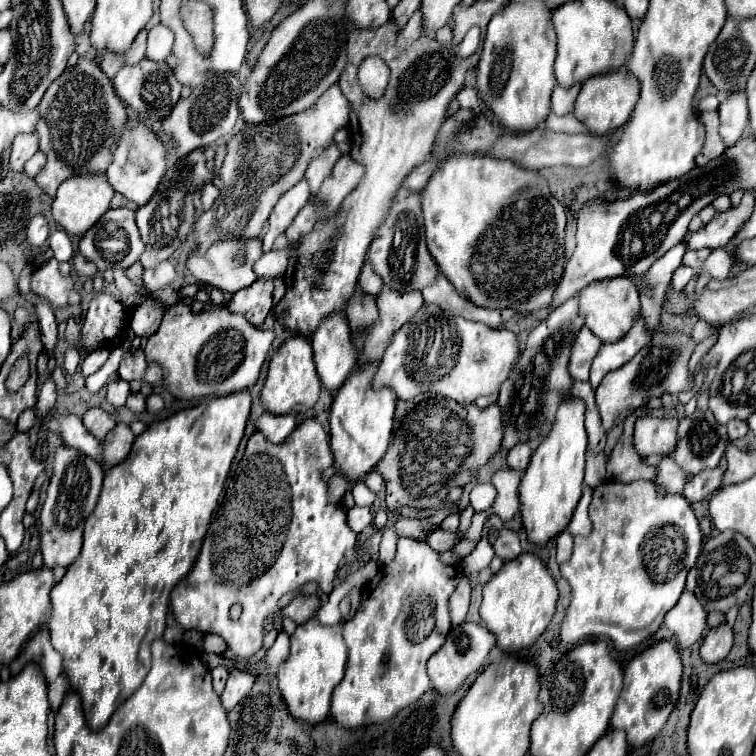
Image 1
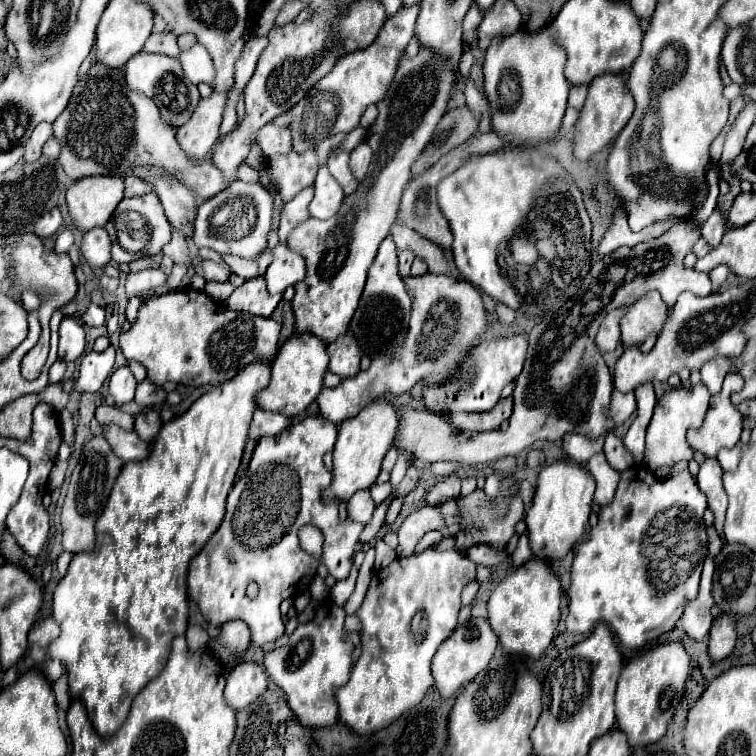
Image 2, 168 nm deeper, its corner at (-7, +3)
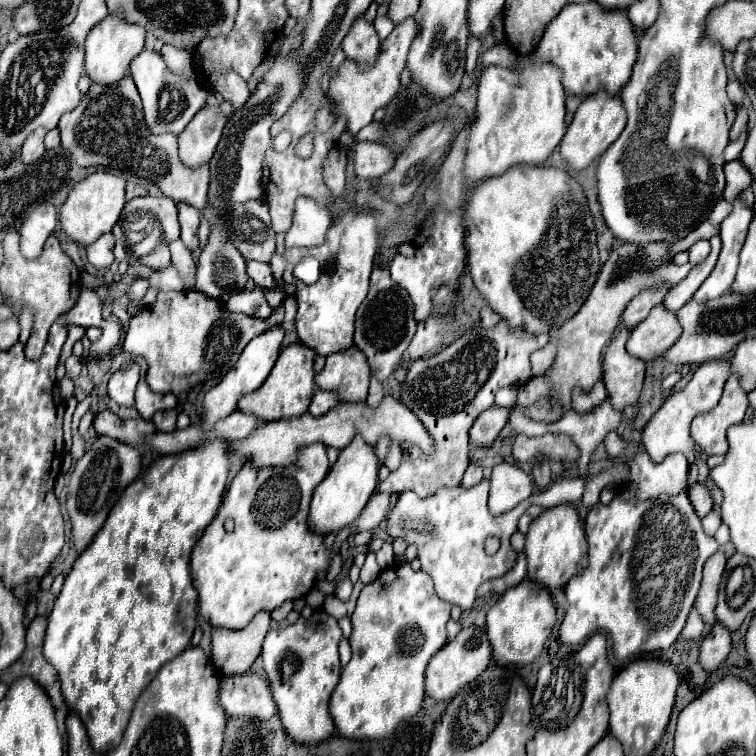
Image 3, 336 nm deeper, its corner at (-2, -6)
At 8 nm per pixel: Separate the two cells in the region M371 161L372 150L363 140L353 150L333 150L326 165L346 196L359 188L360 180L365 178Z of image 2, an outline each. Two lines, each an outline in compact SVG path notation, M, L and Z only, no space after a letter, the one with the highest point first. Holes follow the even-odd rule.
M365 140L350 150L350 168L357 180L365 178L372 161L372 150Z
M333 150L326 165L331 175L341 184L345 196L359 188L360 180L356 179L350 168L350 150Z

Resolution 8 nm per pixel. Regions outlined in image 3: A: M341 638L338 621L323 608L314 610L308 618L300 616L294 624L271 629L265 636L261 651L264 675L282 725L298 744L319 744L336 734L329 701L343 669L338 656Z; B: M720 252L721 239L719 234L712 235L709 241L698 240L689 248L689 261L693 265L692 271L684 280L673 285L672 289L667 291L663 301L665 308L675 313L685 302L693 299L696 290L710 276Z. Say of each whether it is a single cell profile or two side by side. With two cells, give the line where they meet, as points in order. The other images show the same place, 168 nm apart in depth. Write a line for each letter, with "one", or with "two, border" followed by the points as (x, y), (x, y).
A: one
B: two, border (709, 241), (710, 248), (707, 255), (699, 263), (693, 265)

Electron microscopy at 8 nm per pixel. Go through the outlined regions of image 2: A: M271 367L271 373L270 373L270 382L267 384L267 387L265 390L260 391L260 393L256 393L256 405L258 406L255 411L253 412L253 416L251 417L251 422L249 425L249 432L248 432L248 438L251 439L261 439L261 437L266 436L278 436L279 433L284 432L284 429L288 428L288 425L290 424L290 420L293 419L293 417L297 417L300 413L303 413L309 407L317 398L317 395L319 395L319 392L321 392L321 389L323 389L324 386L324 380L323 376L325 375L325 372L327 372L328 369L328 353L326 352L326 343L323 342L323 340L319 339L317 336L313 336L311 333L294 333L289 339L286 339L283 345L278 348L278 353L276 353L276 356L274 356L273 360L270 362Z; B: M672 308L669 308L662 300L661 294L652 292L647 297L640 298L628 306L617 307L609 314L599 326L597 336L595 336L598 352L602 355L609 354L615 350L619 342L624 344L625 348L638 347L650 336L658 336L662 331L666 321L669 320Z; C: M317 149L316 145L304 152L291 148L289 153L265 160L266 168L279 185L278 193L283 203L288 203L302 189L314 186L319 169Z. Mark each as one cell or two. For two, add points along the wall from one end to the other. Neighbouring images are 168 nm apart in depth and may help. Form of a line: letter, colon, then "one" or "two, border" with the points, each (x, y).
A: two, border (258, 407), (280, 412), (290, 419)
B: two, border (626, 306), (619, 322), (620, 340)
C: one

